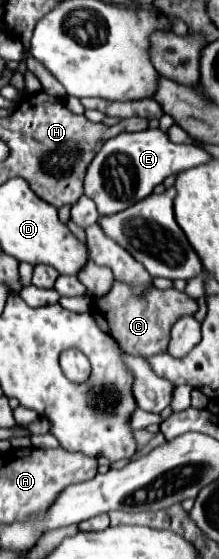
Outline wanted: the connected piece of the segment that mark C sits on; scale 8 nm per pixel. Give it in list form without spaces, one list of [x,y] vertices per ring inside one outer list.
[[[114,281],[112,289],[106,295],[92,299],[90,311],[96,325],[104,333],[112,335],[128,355],[152,357],[158,353],[168,353],[172,325],[176,323],[176,319],[180,319],[180,315],[196,313],[198,305],[194,299],[190,299],[188,295],[184,295],[174,287],[164,291],[148,287],[142,295],[136,295],[128,283]]]

